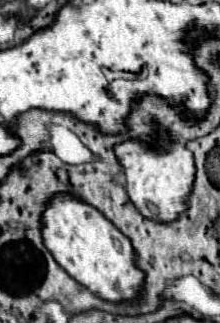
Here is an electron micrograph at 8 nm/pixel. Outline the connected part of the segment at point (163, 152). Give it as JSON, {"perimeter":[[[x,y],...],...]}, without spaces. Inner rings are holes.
{"perimeter":[[[157,128],[153,132],[151,144],[133,138],[115,144],[113,154],[123,168],[125,190],[143,216],[161,222],[171,222],[187,208],[185,200],[191,192],[191,184],[195,178],[195,162],[193,154],[179,140],[173,140],[169,136],[169,130]]]}

